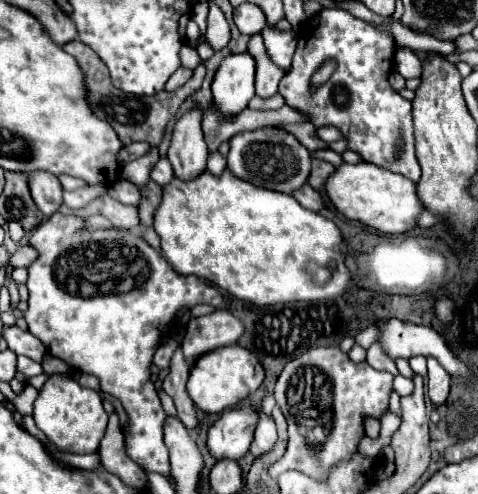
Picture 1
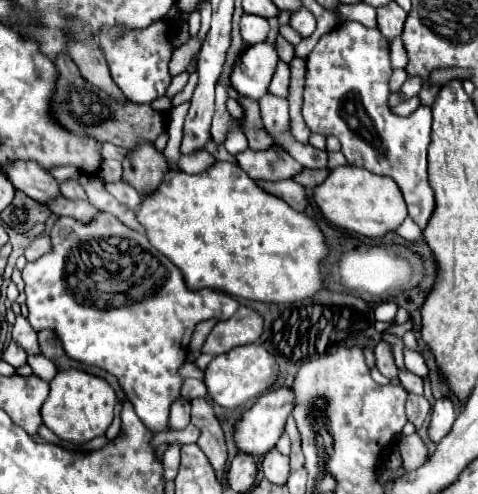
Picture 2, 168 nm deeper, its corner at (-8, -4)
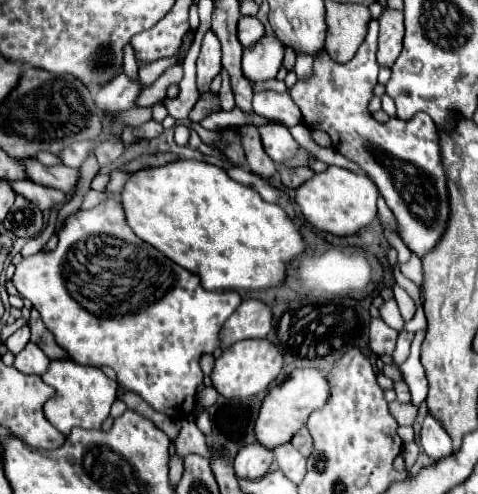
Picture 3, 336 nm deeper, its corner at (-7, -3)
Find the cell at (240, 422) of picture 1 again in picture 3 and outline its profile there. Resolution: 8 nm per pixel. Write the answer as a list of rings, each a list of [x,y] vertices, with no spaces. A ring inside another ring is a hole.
[[[303,369],[303,371],[293,371],[289,379],[285,379],[281,385],[273,387],[267,397],[263,399],[259,419],[255,423],[255,437],[259,443],[263,443],[269,449],[275,449],[283,443],[289,443],[293,435],[305,427],[311,411],[317,411],[327,403],[331,395],[331,387],[327,383],[327,375],[323,371],[313,371],[313,369]]]

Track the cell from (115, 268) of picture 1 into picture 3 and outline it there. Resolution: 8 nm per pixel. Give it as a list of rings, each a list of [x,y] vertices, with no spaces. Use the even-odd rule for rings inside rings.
[[[105,199],[97,207],[93,207],[89,211],[77,211],[77,213],[73,213],[69,217],[69,221],[65,223],[65,227],[59,231],[59,245],[57,245],[57,249],[53,253],[35,253],[35,255],[23,257],[21,263],[17,265],[15,275],[13,275],[13,283],[15,283],[17,291],[25,299],[29,299],[33,303],[33,307],[41,313],[41,319],[45,323],[45,327],[53,333],[57,345],[61,349],[65,349],[73,361],[77,361],[79,365],[111,367],[117,373],[117,385],[123,391],[137,393],[147,405],[151,405],[155,411],[165,413],[169,417],[187,415],[193,409],[193,395],[197,393],[197,387],[203,383],[203,377],[205,377],[203,371],[201,371],[201,367],[199,367],[199,359],[201,359],[201,355],[213,353],[217,347],[221,347],[219,331],[221,331],[223,323],[231,317],[231,313],[241,303],[241,295],[237,291],[207,291],[207,289],[203,289],[201,287],[201,281],[199,281],[199,277],[195,273],[189,273],[187,269],[175,265],[165,255],[161,255],[155,247],[147,245],[137,235],[133,235],[131,227],[127,227],[127,223],[125,223],[123,207],[115,199]]]

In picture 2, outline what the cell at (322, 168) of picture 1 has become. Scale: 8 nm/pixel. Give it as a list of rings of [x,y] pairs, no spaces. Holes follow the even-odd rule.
[[[304,168],[294,180],[300,182],[304,188],[314,190],[320,182],[324,182],[324,180],[328,178],[328,174],[330,174],[330,168],[324,168],[324,170],[306,170],[306,168]]]

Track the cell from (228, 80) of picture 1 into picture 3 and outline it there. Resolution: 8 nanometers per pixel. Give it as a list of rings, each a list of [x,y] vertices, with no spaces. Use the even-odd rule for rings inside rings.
[[[263,35],[253,47],[243,49],[243,73],[249,81],[267,81],[277,75],[283,63],[285,45],[279,39]]]

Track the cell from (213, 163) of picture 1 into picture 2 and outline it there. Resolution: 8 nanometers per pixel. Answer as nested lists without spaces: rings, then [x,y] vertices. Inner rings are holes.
[[[200,150],[192,156],[180,156],[180,170],[184,172],[202,172],[216,164],[216,158],[208,150]]]

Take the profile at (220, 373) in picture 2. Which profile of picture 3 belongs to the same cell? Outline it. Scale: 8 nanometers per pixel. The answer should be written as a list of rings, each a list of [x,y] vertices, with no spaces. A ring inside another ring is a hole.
[[[245,339],[227,347],[223,355],[215,361],[215,369],[211,373],[213,385],[219,395],[227,399],[245,399],[253,397],[269,387],[269,383],[279,375],[283,367],[283,355],[279,349],[267,339]]]

